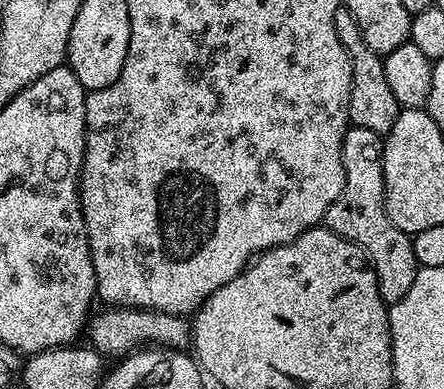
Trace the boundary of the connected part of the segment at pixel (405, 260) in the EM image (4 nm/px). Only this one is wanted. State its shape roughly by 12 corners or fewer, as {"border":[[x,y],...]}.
{"border":[[348,126],[325,225],[359,247],[384,303],[420,265],[385,209],[383,141]]}

